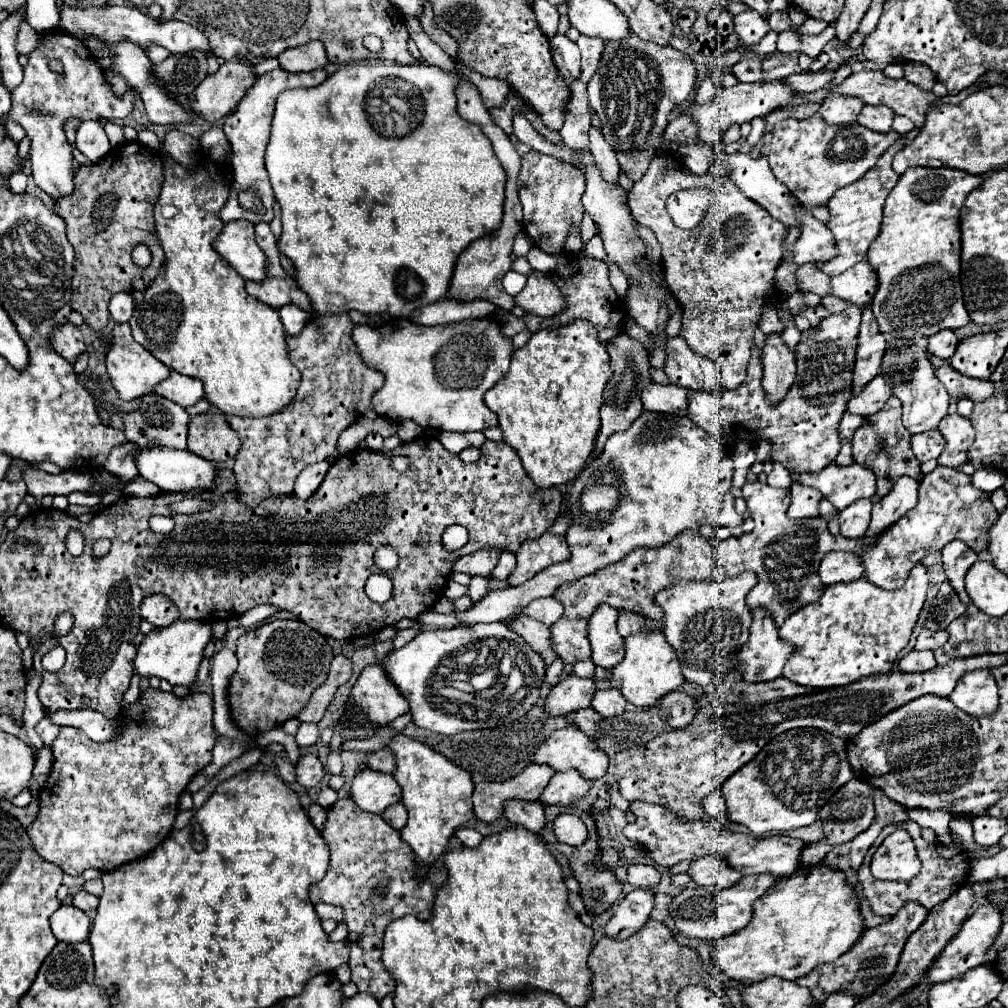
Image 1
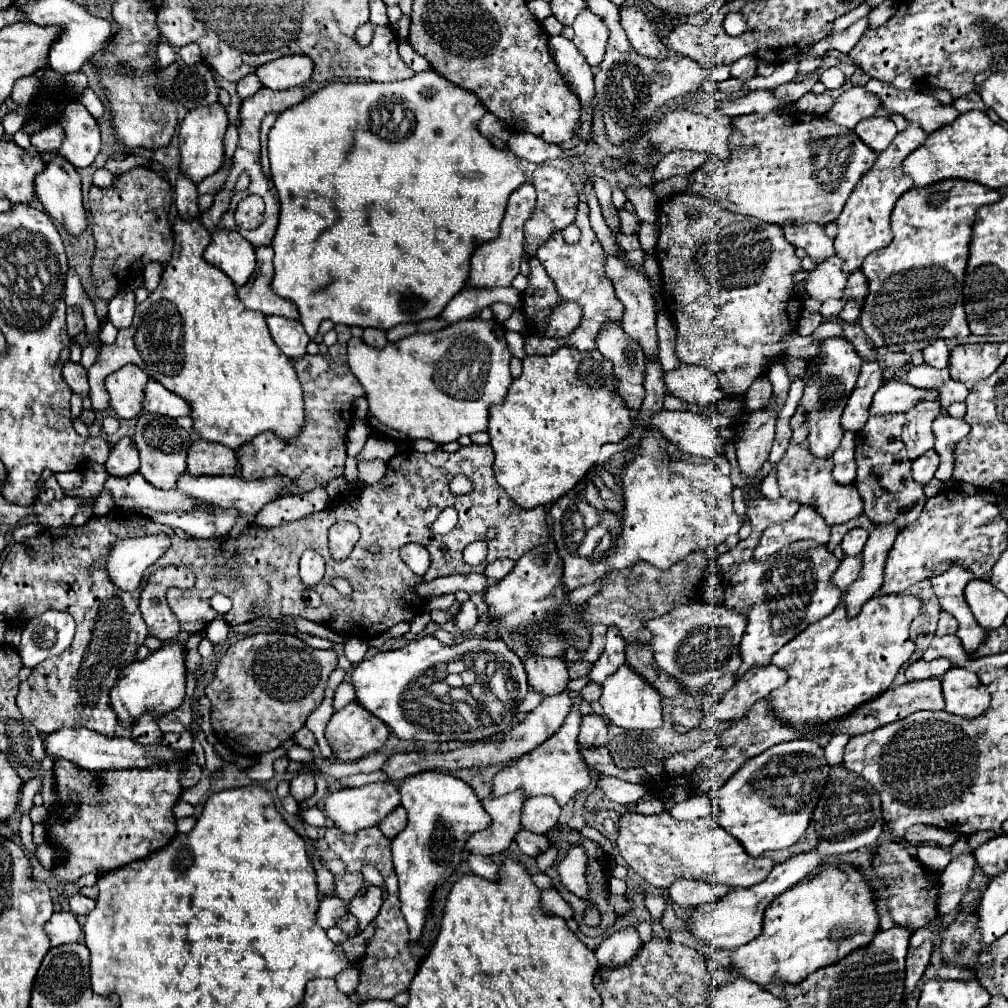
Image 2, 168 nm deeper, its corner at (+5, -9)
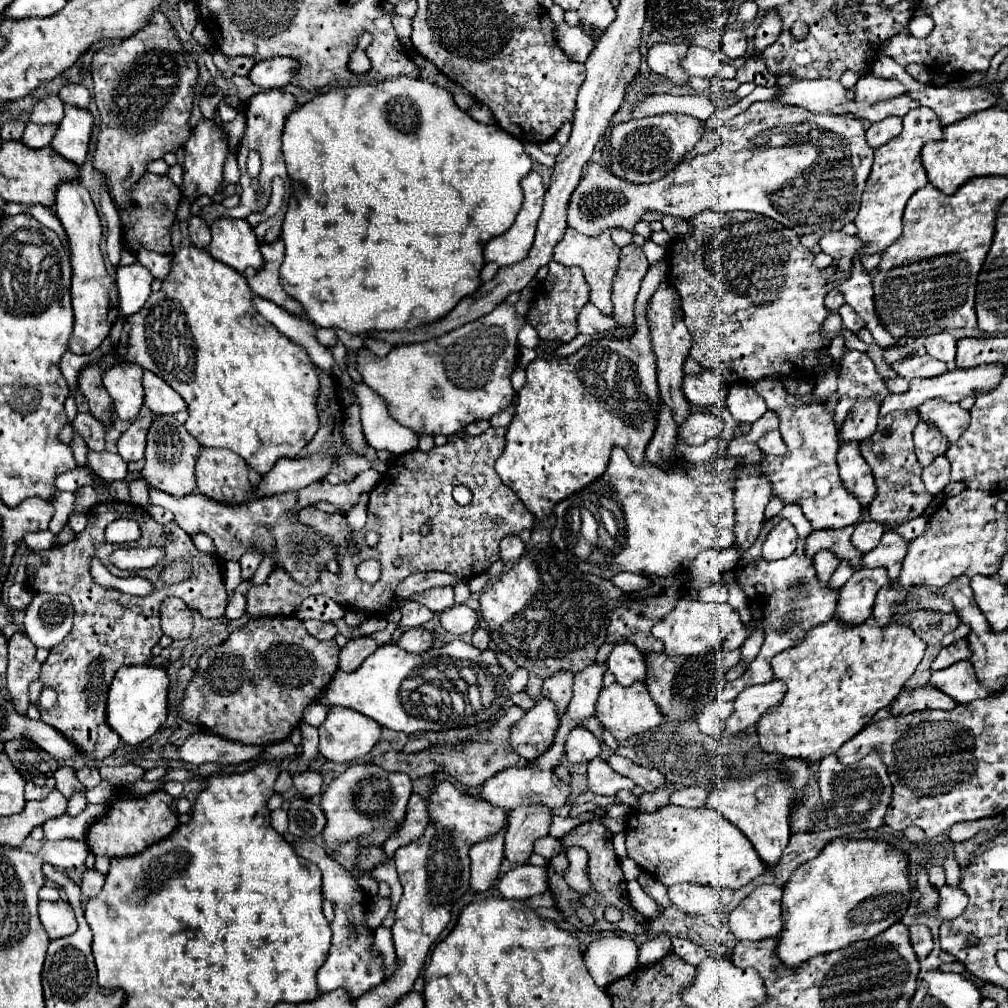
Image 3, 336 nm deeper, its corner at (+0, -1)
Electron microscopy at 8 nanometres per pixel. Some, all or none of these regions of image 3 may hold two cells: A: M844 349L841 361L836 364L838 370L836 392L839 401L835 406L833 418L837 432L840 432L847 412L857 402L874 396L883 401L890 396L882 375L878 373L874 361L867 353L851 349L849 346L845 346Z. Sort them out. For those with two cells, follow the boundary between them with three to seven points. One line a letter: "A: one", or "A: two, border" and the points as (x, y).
A: one

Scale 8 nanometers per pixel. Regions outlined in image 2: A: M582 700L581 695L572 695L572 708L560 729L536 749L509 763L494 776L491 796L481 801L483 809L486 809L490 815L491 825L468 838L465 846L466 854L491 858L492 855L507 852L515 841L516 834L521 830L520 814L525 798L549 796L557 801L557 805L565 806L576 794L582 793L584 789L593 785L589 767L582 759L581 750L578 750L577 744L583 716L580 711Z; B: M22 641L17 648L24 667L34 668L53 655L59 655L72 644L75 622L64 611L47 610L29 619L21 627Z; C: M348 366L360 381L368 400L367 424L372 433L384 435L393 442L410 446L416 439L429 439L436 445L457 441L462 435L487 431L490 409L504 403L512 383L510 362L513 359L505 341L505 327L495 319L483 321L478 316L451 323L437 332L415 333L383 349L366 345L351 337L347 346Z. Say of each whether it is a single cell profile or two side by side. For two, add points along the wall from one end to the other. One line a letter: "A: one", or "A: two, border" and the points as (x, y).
A: two, border (490, 796), (497, 797), (508, 792), (520, 791), (524, 798)
B: one
C: one

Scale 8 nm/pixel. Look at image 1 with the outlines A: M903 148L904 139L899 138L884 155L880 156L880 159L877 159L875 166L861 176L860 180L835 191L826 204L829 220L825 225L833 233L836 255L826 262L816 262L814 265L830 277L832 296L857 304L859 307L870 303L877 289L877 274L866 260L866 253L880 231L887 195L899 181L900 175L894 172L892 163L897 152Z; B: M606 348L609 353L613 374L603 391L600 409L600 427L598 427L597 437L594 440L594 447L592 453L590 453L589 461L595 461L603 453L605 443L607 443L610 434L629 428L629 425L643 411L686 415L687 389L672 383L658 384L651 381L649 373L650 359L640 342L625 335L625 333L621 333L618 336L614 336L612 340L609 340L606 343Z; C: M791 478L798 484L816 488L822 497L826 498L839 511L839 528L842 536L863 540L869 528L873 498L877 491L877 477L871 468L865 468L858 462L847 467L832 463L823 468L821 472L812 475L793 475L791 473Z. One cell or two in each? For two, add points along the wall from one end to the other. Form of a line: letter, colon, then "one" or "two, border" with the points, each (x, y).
A: two, border (865, 259), (861, 259), (841, 273), (830, 277)
B: two, border (650, 381), (639, 392), (640, 402), (644, 410)
C: two, border (872, 499), (856, 499), (839, 511)

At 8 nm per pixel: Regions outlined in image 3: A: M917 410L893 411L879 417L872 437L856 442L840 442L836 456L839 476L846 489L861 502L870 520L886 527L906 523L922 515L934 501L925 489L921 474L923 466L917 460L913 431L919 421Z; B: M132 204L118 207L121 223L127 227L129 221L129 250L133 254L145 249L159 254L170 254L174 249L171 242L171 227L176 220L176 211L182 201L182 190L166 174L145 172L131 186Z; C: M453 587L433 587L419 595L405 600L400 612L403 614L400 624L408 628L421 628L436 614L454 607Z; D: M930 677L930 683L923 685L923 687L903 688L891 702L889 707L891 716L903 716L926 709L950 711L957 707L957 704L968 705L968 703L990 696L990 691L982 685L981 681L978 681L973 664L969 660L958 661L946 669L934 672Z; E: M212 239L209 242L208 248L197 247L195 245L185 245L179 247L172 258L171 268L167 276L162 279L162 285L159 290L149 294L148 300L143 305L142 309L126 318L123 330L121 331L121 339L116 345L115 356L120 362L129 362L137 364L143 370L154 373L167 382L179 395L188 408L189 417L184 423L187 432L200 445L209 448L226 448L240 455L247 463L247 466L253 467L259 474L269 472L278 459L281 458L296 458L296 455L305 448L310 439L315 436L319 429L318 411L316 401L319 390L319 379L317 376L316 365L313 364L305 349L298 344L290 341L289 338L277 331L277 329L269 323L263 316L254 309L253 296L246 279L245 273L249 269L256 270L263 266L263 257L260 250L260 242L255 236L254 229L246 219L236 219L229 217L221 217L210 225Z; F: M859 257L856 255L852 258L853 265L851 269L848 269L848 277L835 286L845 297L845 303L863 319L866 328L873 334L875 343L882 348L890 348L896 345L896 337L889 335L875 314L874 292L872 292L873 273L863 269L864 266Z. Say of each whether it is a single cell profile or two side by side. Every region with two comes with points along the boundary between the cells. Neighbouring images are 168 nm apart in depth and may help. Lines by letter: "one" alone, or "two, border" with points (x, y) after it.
A: two, border (860, 443), (860, 454), (871, 471), (875, 486), (875, 496), (870, 501), (866, 510)
B: one
C: two, border (410, 600), (421, 602), (434, 613)
D: two, border (929, 684), (932, 684), (958, 703)
E: two, border (207, 249), (211, 256), (244, 274)
F: one

